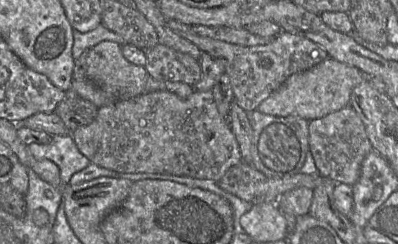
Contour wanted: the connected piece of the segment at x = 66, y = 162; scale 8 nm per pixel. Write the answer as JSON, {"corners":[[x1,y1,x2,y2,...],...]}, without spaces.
{"corners":[[71,134,52,135,48,144,32,143,27,147,35,158,50,160,58,166,63,185,68,185,73,174,91,163,79,151]]}

